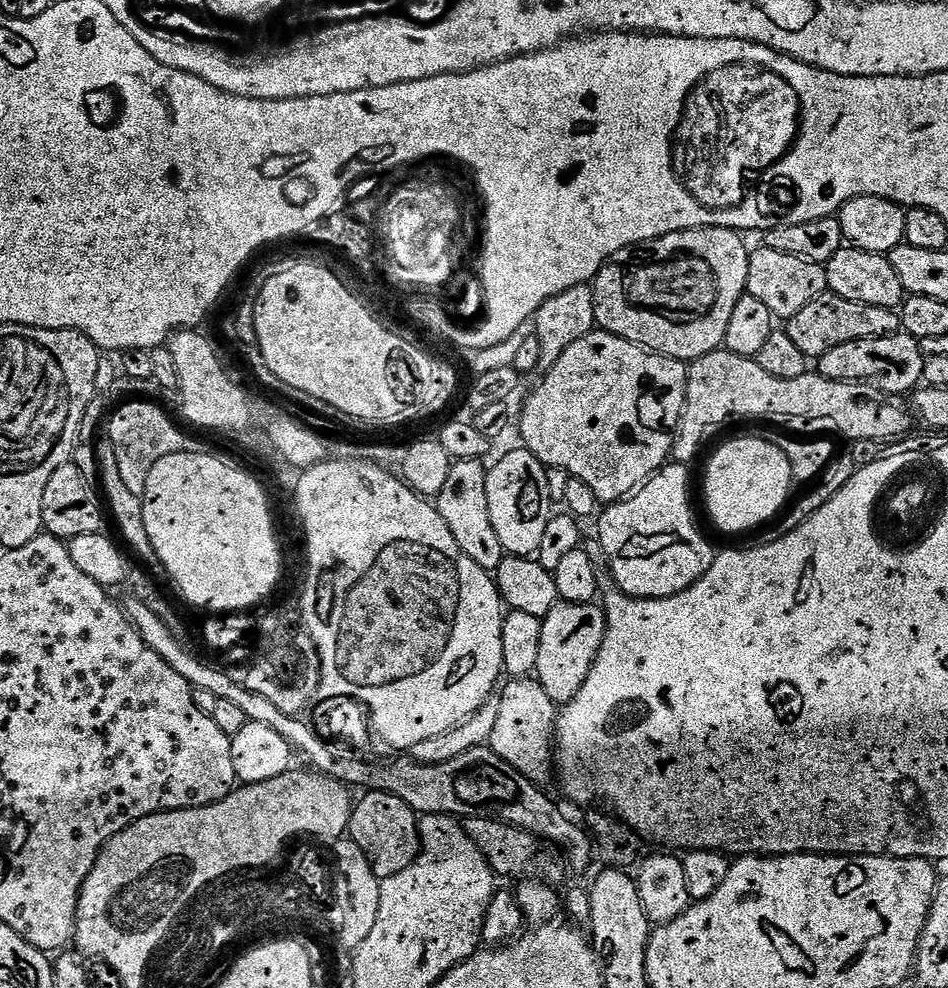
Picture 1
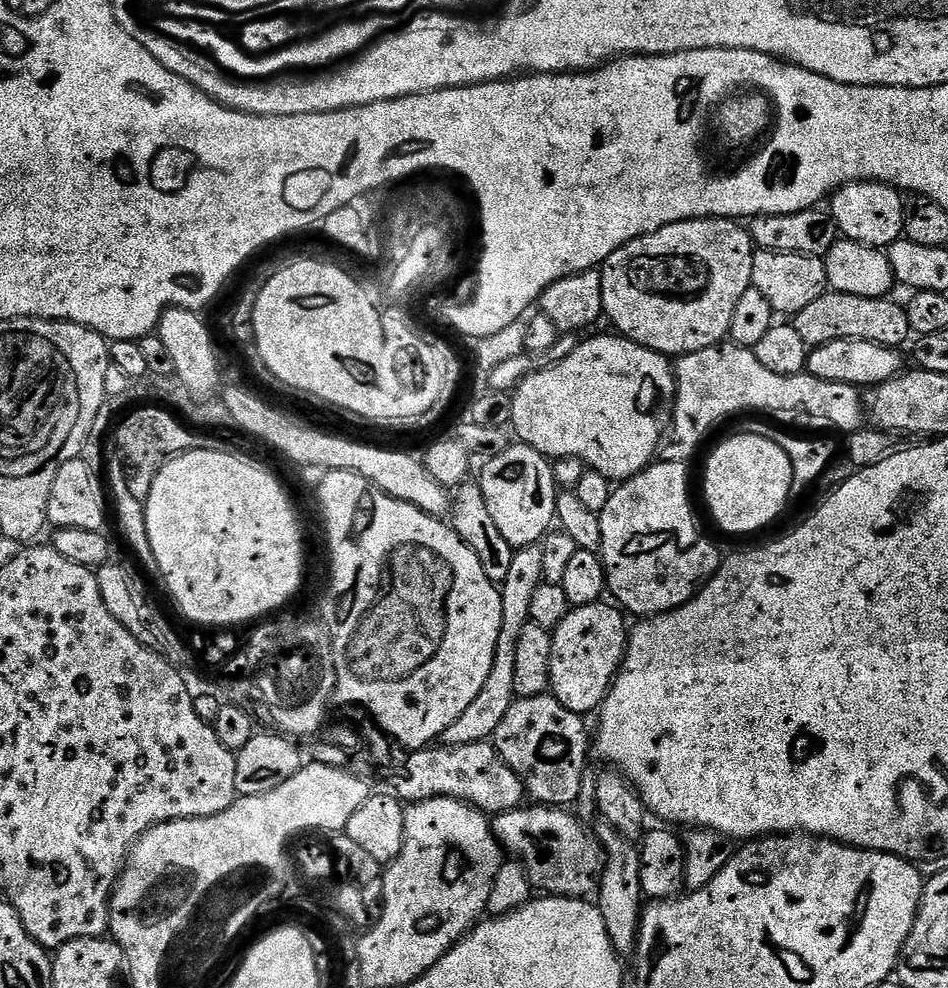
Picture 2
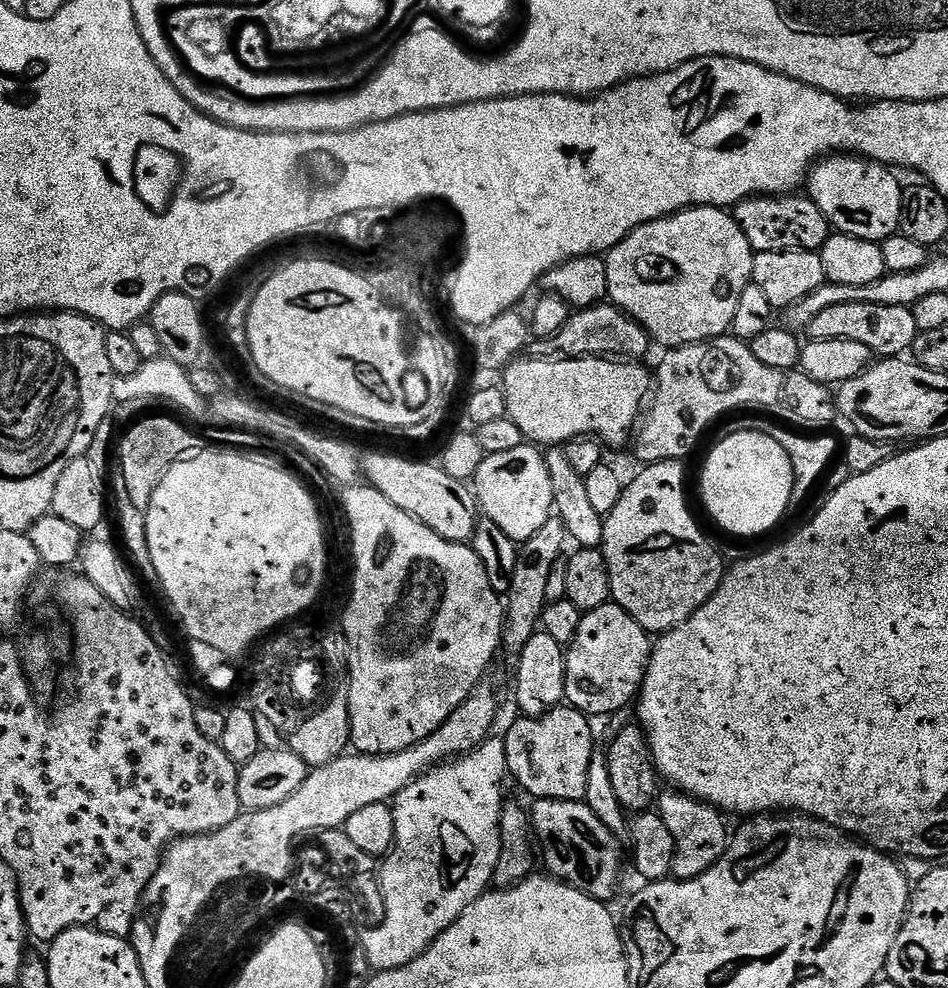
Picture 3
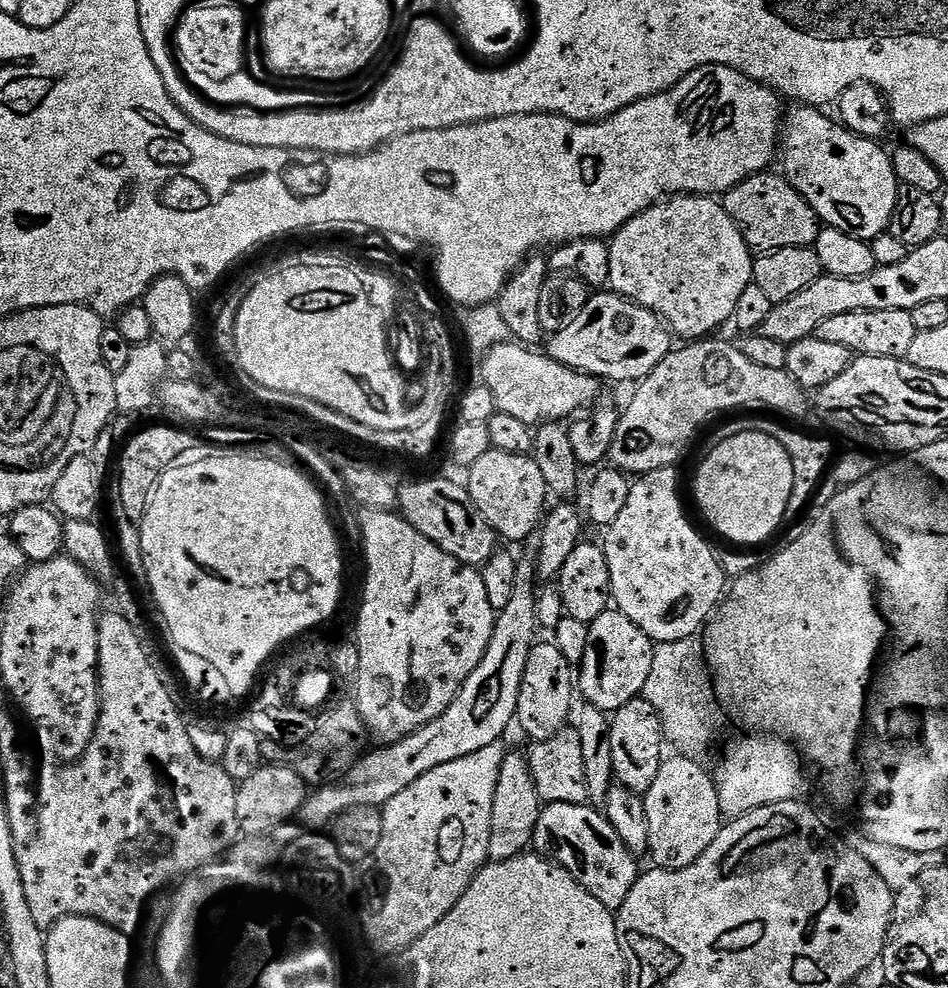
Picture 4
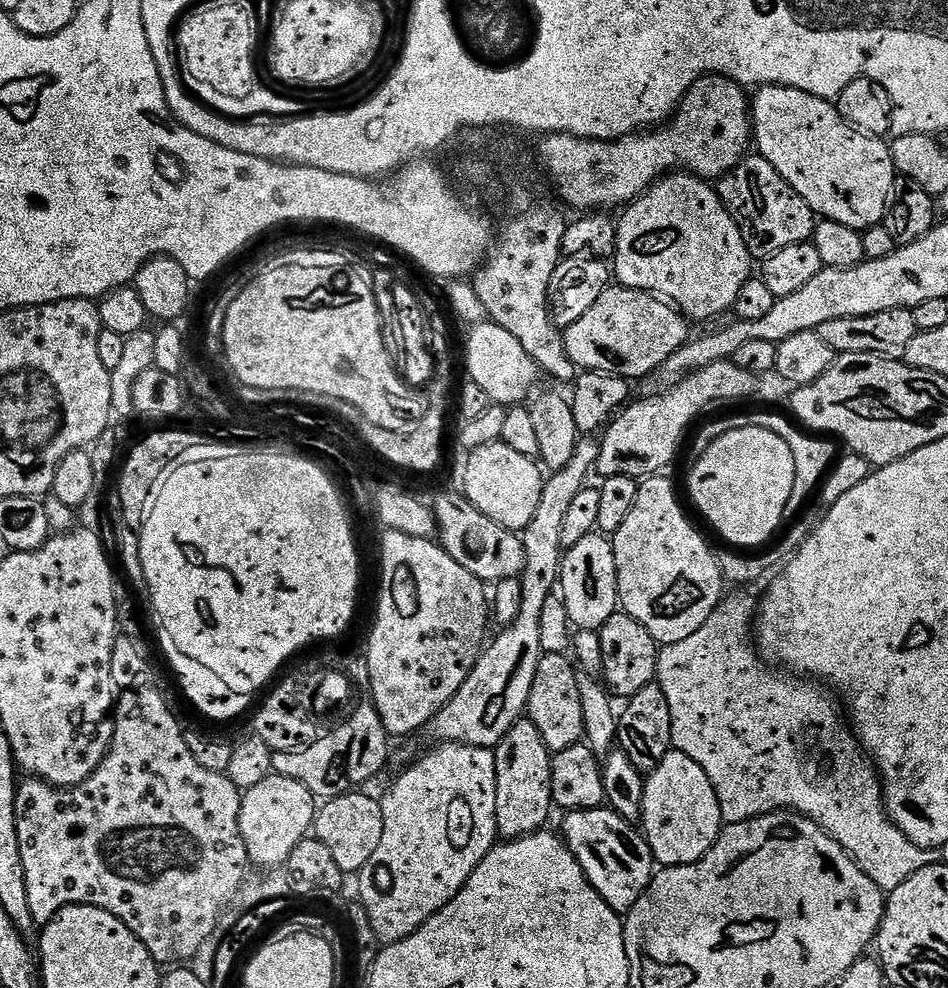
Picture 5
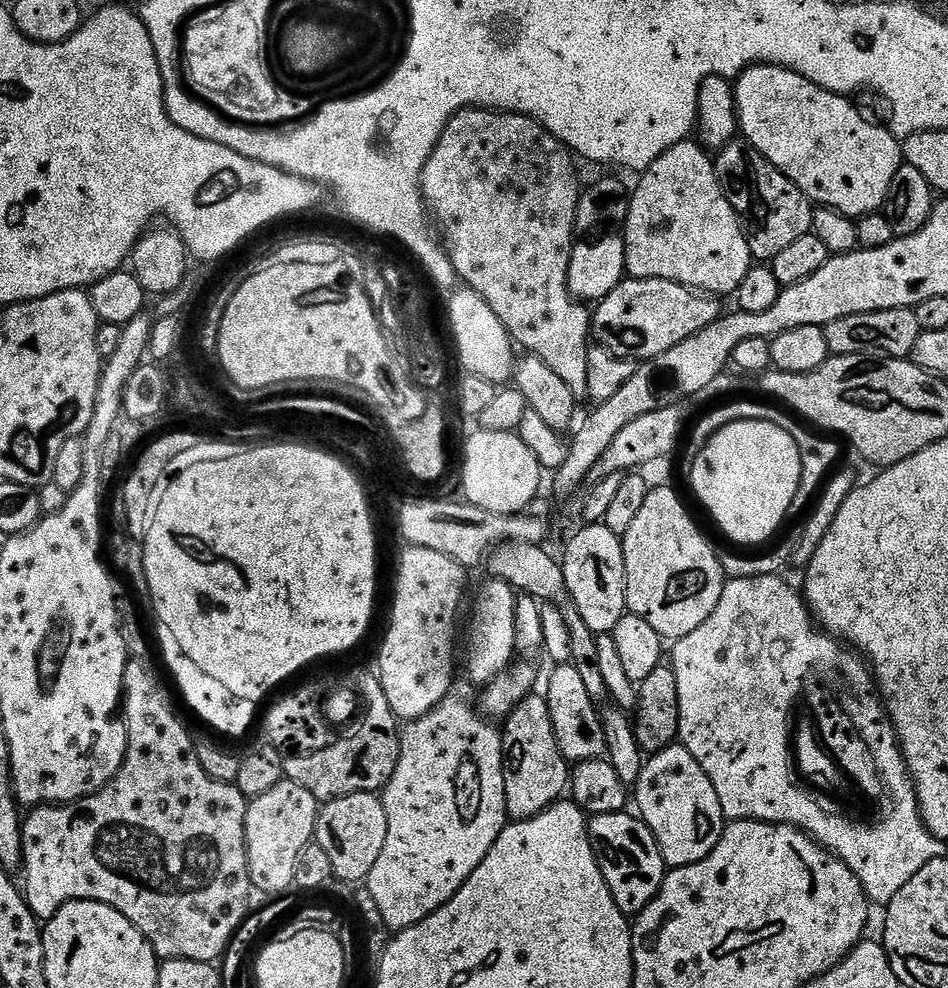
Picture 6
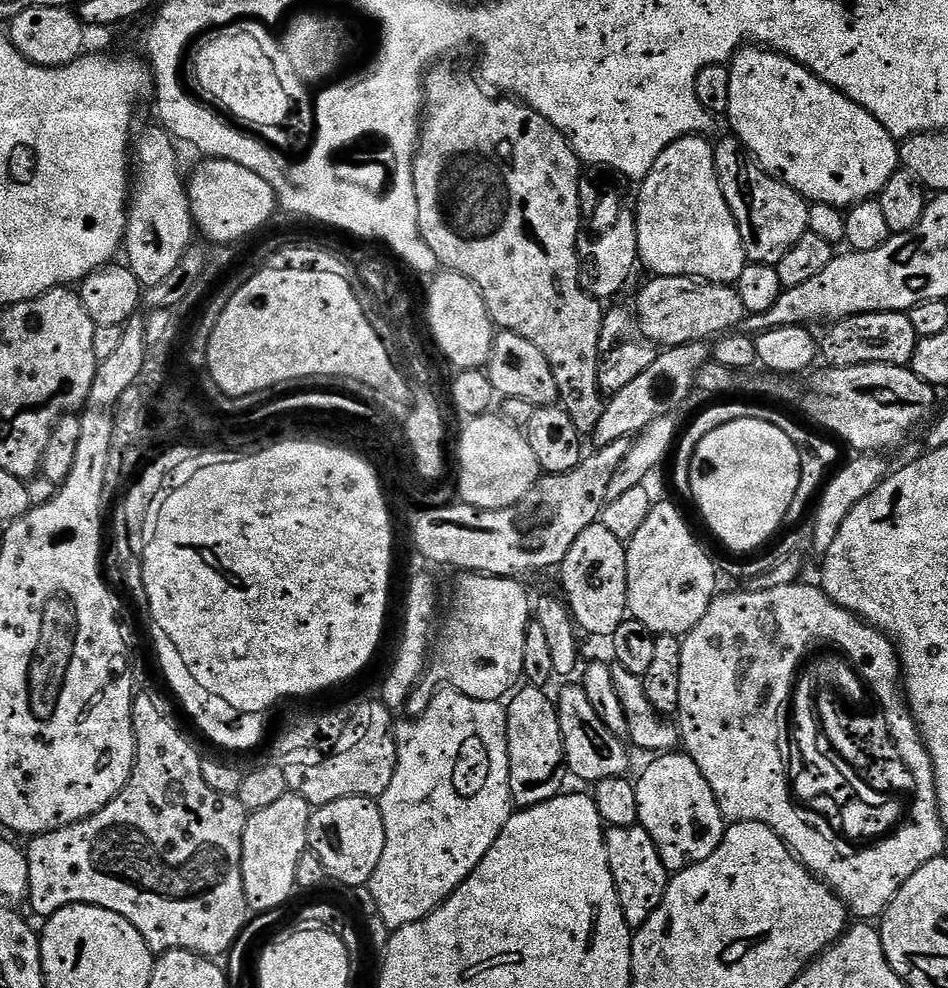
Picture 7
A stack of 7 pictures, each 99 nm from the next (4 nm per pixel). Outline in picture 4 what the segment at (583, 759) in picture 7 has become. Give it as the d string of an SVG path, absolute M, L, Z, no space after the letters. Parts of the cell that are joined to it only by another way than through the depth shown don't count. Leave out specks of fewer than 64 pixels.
M536 642L528 659L526 659L525 674L521 682L521 693L518 694L518 704L515 723L529 736L529 741L541 741L554 738L566 728L574 707L574 665L562 658L562 650L558 650L555 642Z

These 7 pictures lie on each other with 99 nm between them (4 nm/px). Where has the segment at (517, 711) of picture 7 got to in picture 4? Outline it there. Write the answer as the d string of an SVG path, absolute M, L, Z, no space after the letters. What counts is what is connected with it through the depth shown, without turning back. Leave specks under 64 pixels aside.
M509 751L498 774L498 786L494 790L494 810L490 810L489 861L506 862L515 856L525 855L532 848L541 807L542 801L531 776L527 755L523 751Z

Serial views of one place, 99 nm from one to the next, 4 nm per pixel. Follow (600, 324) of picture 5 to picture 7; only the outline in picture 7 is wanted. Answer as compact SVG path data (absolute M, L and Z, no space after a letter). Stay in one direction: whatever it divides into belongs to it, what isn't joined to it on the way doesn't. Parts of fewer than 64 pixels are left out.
M691 276L652 278L636 296L634 316L639 331L657 346L664 348L711 341L721 334L739 329L746 320L742 298L733 285L709 284Z

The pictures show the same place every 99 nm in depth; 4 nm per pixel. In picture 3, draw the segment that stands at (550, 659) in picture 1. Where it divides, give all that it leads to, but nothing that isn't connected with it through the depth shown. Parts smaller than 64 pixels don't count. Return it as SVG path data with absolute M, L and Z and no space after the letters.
M609 602L583 613L574 638L566 646L564 654L564 700L589 718L620 712L628 703L629 707L637 697L640 683L644 680L644 671L648 669L652 646L649 632L630 613L622 610L618 603Z

